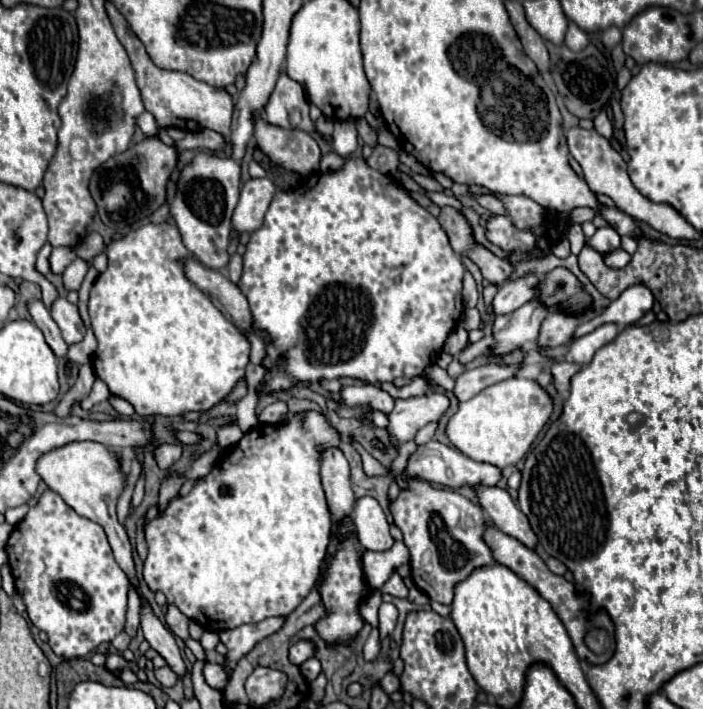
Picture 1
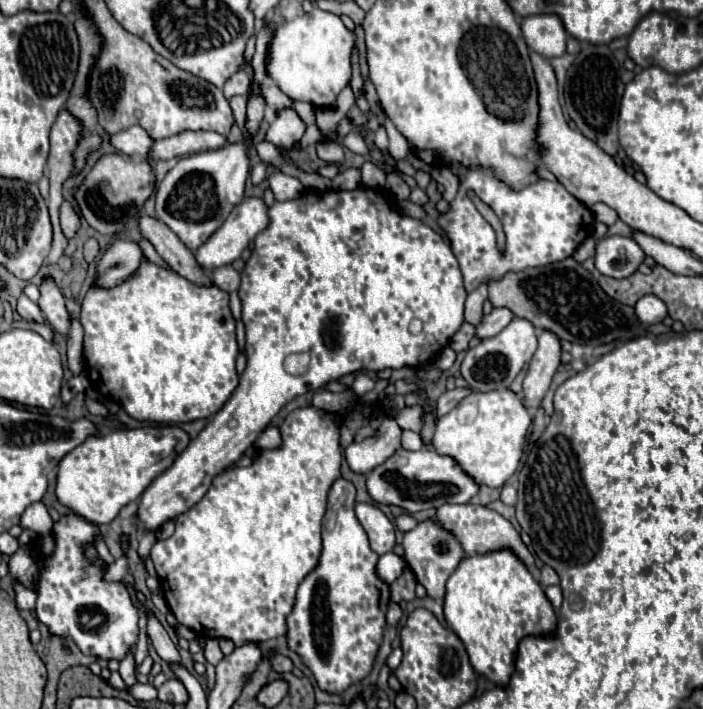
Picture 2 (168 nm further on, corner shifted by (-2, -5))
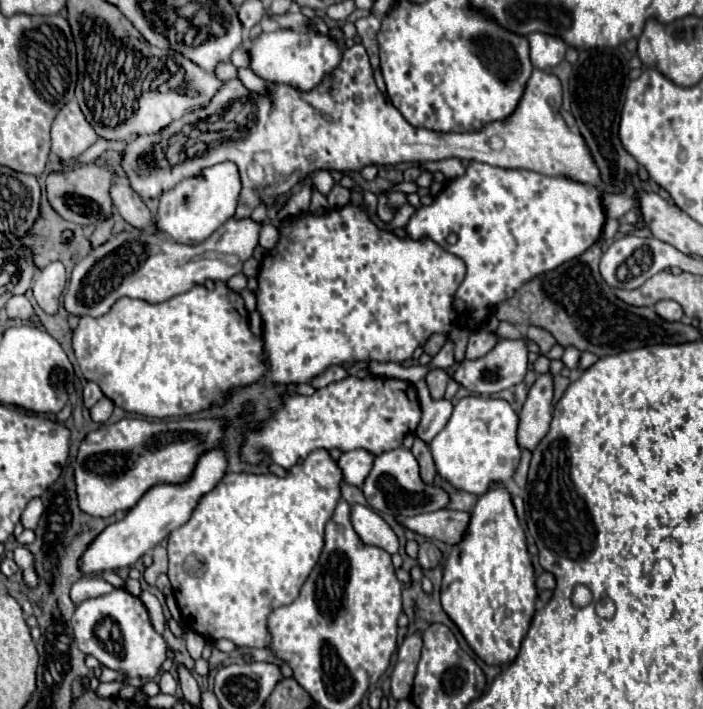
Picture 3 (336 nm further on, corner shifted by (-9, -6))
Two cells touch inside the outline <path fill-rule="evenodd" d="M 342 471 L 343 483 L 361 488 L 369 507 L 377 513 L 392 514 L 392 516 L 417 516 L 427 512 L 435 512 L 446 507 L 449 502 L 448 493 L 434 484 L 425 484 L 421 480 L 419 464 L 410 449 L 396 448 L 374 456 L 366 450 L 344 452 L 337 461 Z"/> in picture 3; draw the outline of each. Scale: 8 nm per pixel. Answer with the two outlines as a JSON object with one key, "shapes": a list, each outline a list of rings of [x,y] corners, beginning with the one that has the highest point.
{"shapes":[[[[406,447],[389,450],[376,456],[361,490],[369,507],[372,507],[377,513],[386,512],[395,517],[399,515],[412,517],[435,512],[445,508],[449,502],[448,493],[442,487],[425,484],[425,481],[421,480],[419,464],[410,449]]],[[[366,450],[344,452],[337,461],[338,468],[342,471],[343,483],[361,488],[372,469],[374,458],[374,454]]]]}

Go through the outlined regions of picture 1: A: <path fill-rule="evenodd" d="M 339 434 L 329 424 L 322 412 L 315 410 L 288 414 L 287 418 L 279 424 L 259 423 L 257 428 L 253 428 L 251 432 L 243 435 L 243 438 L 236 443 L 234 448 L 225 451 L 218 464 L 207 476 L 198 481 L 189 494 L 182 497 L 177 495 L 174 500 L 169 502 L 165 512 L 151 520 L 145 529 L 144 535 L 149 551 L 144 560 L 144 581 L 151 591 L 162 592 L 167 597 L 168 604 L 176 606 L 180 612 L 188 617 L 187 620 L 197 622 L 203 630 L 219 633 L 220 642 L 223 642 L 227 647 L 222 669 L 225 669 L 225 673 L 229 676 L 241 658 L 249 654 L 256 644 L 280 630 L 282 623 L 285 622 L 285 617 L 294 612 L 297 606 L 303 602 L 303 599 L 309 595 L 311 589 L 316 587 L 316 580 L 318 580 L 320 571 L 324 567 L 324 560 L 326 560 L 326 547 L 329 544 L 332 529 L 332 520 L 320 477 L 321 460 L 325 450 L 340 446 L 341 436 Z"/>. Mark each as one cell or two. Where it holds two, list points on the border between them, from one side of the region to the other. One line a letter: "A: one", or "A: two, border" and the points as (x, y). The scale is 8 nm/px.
A: two, border (284, 617), (265, 617), (260, 621), (242, 623), (236, 627), (223, 629), (220, 633)

